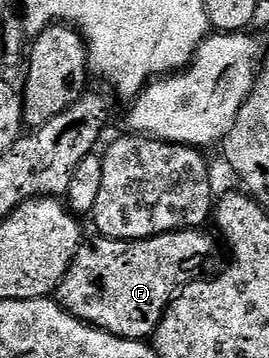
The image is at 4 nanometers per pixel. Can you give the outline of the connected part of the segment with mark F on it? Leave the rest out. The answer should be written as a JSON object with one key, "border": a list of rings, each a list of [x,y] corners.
{"border":[[[175,230],[133,242],[93,237],[93,242],[85,241],[74,256],[58,287],[58,301],[69,314],[107,334],[151,339],[173,298],[193,281],[192,273],[215,252],[217,239],[206,231]]]}

